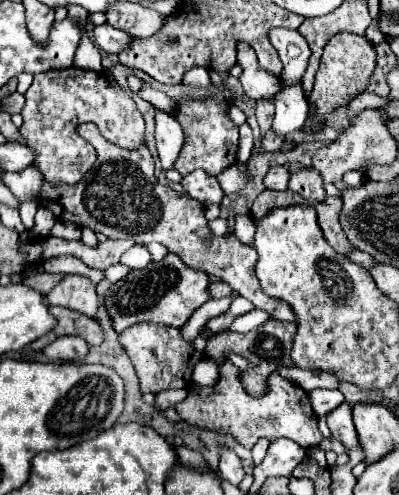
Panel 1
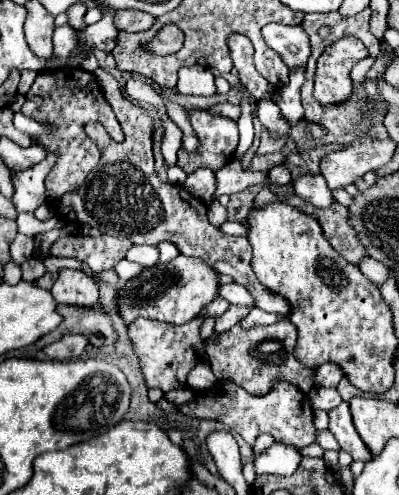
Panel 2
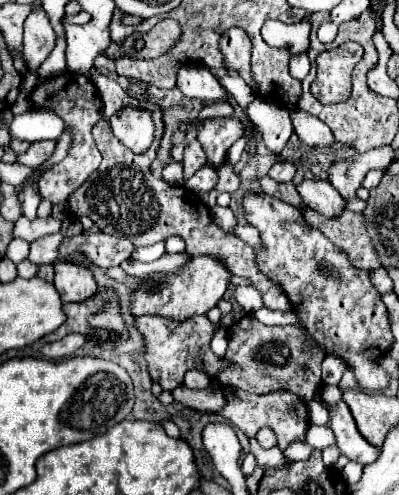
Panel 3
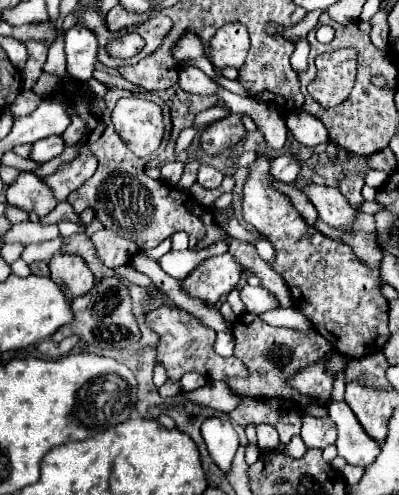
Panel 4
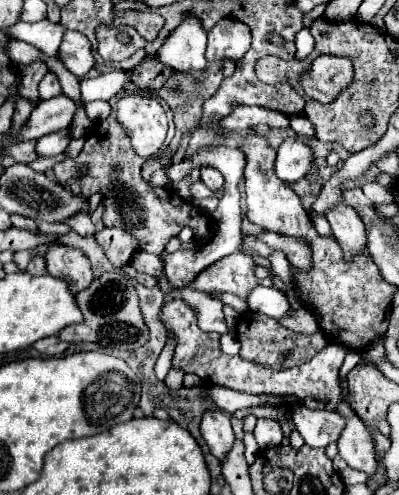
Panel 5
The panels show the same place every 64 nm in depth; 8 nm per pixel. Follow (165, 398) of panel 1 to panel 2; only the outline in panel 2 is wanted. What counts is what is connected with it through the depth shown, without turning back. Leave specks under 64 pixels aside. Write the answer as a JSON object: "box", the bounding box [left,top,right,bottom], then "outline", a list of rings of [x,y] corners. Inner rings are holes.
{"box":[164,388,196,406],"outline":[[[178,388],[178,390],[172,390],[172,392],[166,392],[164,394],[168,400],[172,400],[176,406],[182,406],[182,404],[188,404],[190,400],[194,400],[196,396],[192,394],[190,388]]]}

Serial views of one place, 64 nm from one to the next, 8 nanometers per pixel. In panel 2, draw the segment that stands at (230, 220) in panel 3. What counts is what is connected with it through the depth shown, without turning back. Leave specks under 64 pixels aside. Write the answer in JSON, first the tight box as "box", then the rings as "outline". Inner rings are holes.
{"box":[208,200,228,226],"outline":[[[214,200],[214,202],[208,206],[208,218],[210,218],[210,222],[212,222],[214,226],[222,226],[222,224],[226,222],[226,218],[228,218],[226,208],[220,206],[218,200]]]}

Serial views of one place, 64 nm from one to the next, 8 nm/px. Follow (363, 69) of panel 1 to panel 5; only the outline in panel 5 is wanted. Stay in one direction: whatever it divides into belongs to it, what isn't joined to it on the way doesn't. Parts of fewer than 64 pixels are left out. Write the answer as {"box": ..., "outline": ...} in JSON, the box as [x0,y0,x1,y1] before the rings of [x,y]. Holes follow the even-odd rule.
{"box":[302,56,352,102],"outline":[[[320,56],[302,74],[302,88],[306,96],[318,102],[332,102],[352,80],[352,66],[348,58]]]}

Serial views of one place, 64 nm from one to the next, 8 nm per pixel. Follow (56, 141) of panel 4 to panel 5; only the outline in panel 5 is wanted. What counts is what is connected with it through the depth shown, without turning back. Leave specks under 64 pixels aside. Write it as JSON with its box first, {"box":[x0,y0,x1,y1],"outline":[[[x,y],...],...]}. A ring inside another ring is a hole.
{"box":[38,128,72,156],"outline":[[[70,128],[52,132],[52,134],[44,136],[44,138],[40,138],[38,152],[40,152],[40,156],[56,156],[56,154],[62,154],[68,148],[70,140],[72,140]]]}

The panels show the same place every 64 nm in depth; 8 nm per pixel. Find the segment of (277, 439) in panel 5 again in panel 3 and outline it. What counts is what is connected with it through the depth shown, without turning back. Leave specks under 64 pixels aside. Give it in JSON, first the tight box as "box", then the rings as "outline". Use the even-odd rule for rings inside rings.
{"box":[256,428,276,448],"outline":[[[260,428],[260,432],[256,434],[256,438],[258,438],[258,444],[260,444],[262,448],[272,448],[272,446],[276,446],[276,434],[272,432],[272,428]]]}

